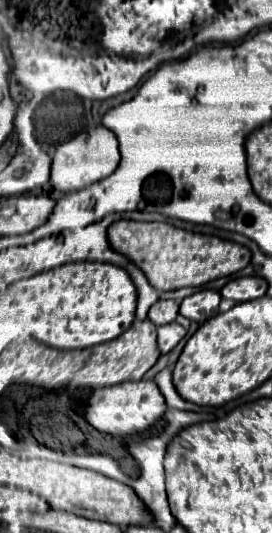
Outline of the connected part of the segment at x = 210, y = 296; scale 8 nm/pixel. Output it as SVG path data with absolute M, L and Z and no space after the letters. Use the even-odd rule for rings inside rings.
M200 290L182 300L180 314L194 322L206 322L208 318L218 314L220 300L222 300L222 296L216 290Z

